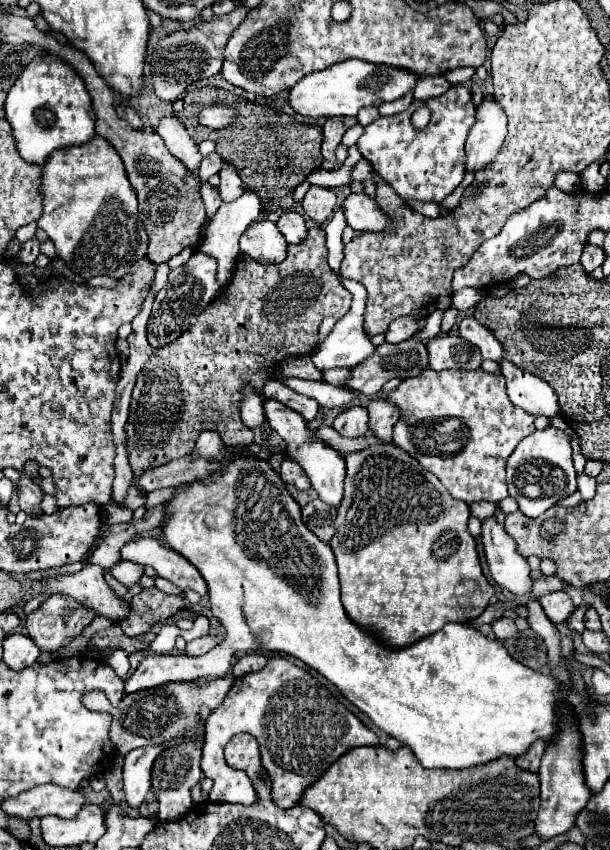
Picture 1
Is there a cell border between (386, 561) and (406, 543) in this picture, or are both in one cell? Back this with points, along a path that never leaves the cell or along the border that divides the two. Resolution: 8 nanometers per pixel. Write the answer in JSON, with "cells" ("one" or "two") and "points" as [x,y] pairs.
{"cells":"one","points":[[390,548]]}

